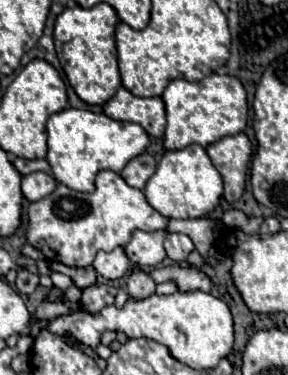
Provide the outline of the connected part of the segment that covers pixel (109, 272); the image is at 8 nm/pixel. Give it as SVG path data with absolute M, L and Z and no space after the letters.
M118 247L110 253L100 251L94 259L94 269L106 279L122 279L124 273L130 269L130 265L132 263L130 263L130 259L122 247Z

